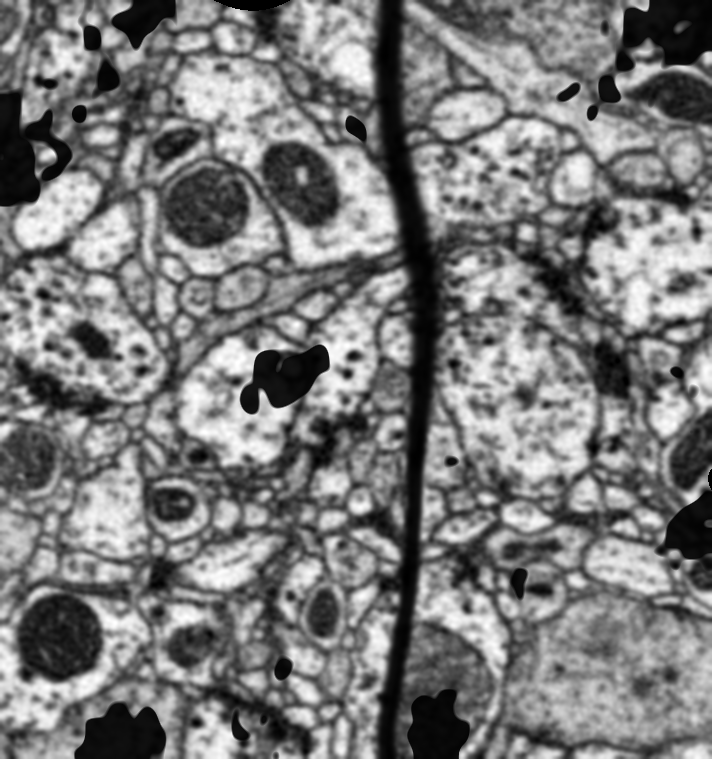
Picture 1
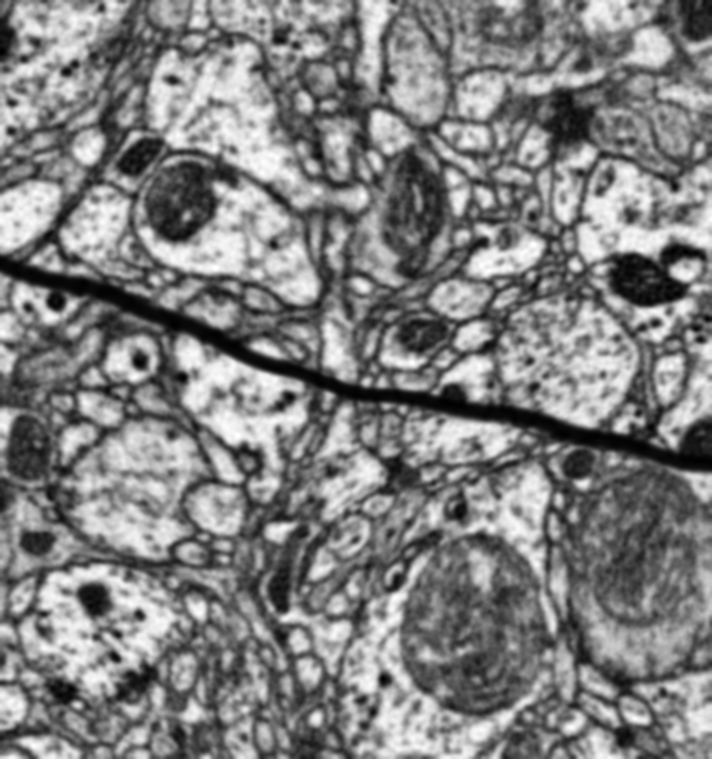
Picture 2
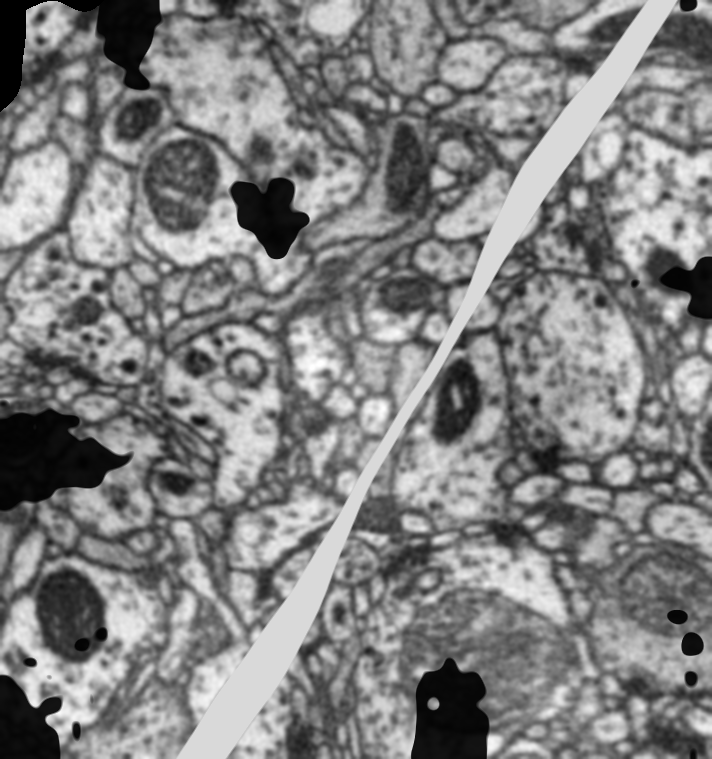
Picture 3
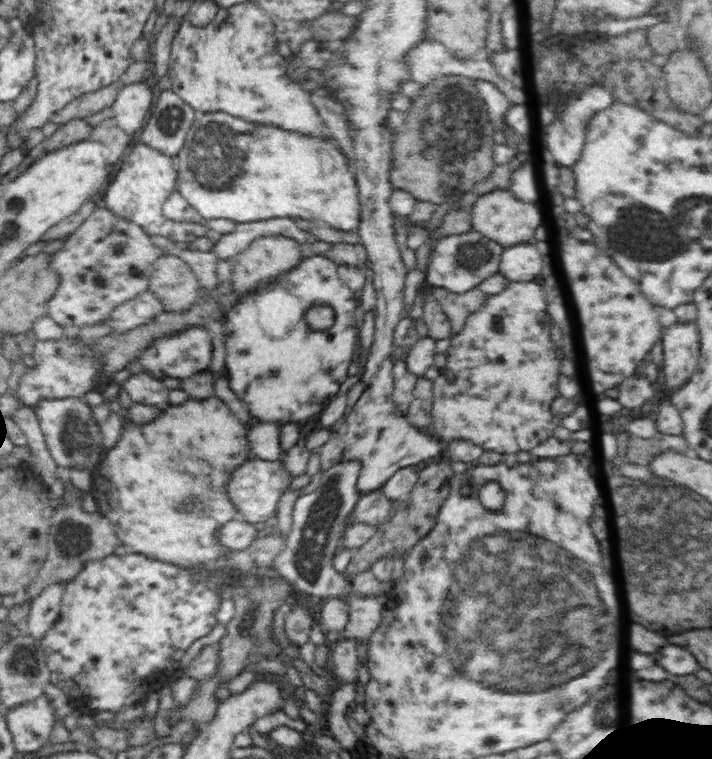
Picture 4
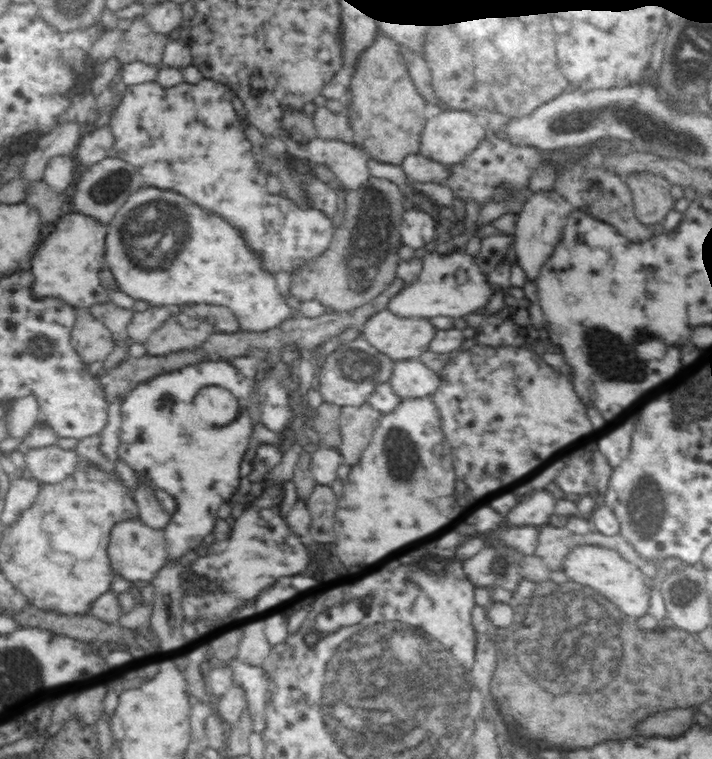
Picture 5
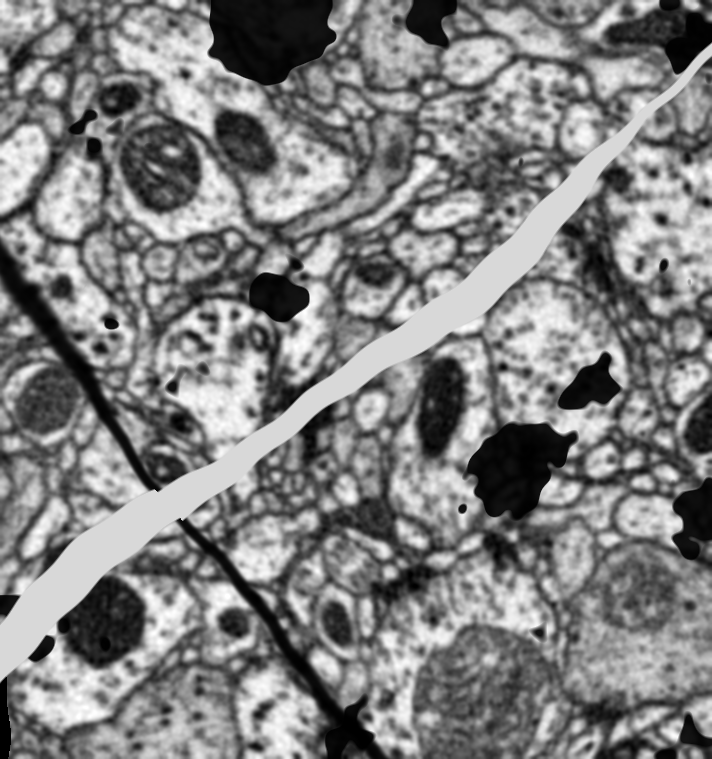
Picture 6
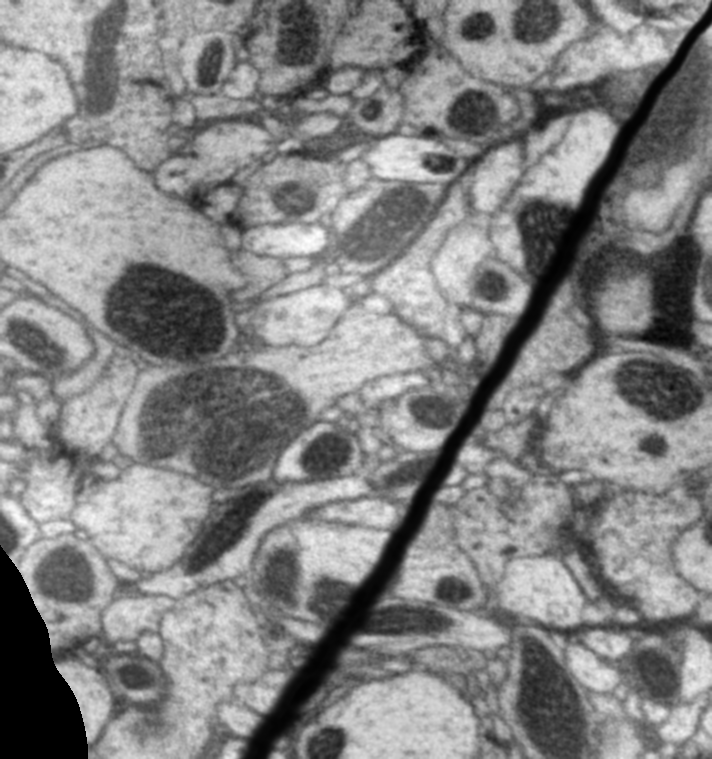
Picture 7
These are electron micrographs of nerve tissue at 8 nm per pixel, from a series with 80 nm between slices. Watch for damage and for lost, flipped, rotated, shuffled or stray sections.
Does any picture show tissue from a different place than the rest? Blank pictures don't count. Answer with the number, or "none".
7

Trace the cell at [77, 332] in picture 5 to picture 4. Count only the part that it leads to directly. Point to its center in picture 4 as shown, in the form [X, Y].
[174, 284]

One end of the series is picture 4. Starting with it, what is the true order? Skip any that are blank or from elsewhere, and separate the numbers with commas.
4, 2, 5, 3, 6, 1

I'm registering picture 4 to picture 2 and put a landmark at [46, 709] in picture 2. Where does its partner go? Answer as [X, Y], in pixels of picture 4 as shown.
[64, 726]

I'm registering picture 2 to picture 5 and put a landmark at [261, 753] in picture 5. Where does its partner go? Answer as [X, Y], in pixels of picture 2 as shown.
[340, 705]

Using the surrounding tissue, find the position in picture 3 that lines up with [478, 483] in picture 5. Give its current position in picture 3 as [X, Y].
[535, 421]

